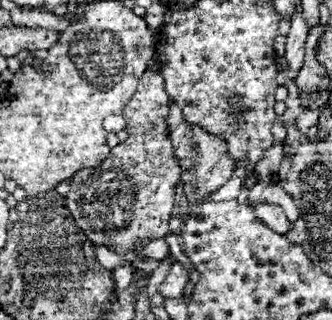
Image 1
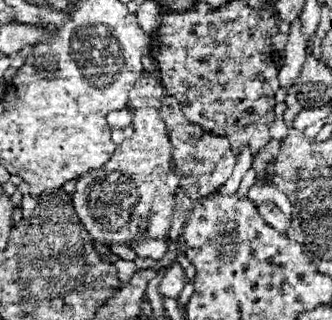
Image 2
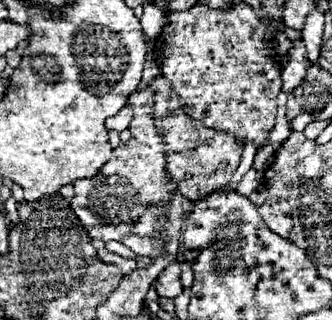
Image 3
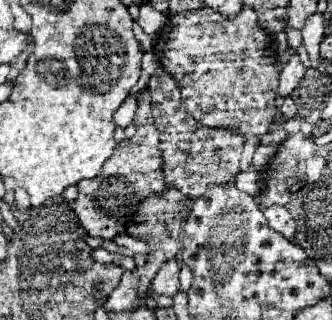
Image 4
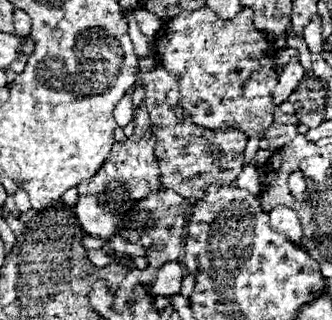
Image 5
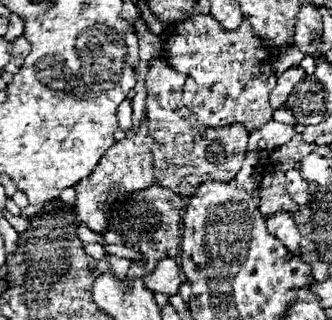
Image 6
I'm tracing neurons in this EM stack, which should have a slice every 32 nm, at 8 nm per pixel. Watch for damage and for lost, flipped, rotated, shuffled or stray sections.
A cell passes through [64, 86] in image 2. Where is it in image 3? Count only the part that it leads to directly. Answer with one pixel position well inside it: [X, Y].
[51, 130]

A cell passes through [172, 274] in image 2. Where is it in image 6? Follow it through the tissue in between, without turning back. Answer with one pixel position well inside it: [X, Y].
[167, 279]

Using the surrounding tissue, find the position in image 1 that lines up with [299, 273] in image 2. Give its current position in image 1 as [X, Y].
[301, 275]

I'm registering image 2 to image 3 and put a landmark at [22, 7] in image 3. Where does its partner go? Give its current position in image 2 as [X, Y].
[28, 10]

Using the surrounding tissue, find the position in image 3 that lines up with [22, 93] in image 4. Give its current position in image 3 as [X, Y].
[18, 92]

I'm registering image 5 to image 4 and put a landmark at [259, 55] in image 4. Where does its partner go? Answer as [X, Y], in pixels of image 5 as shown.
[258, 54]

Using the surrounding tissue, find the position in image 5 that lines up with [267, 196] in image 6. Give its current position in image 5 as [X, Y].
[269, 195]

